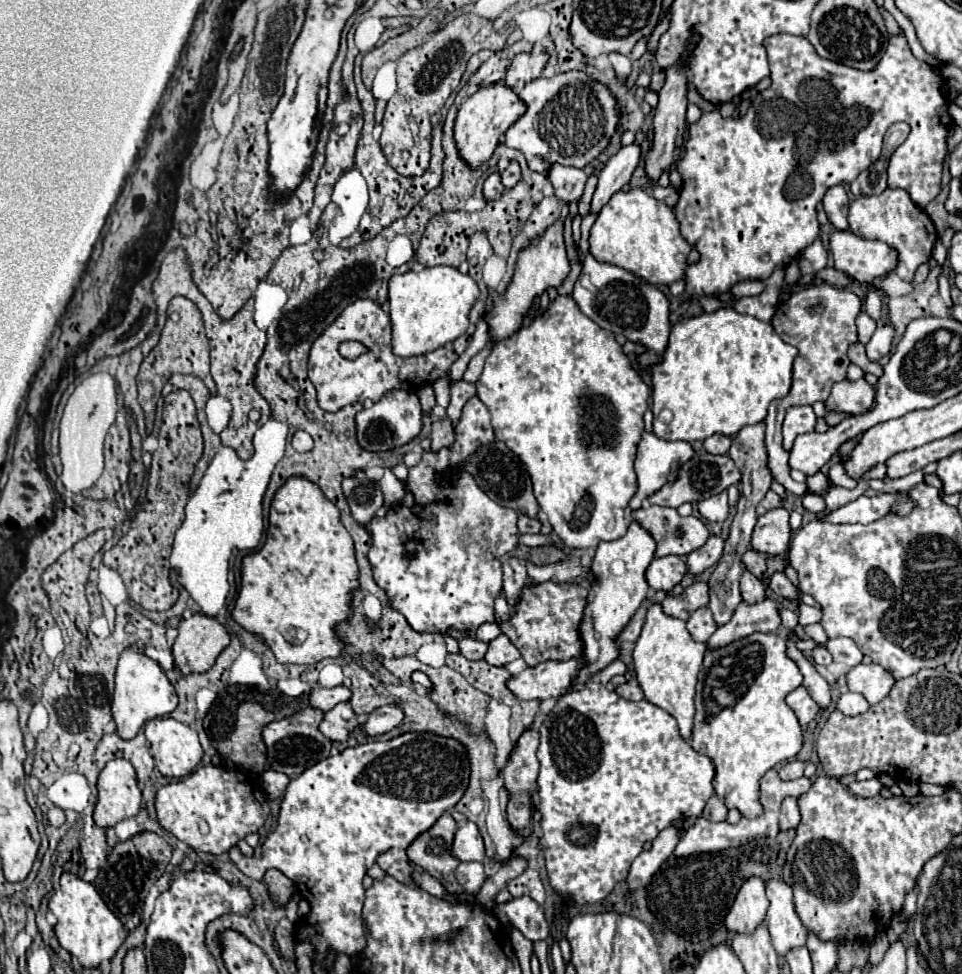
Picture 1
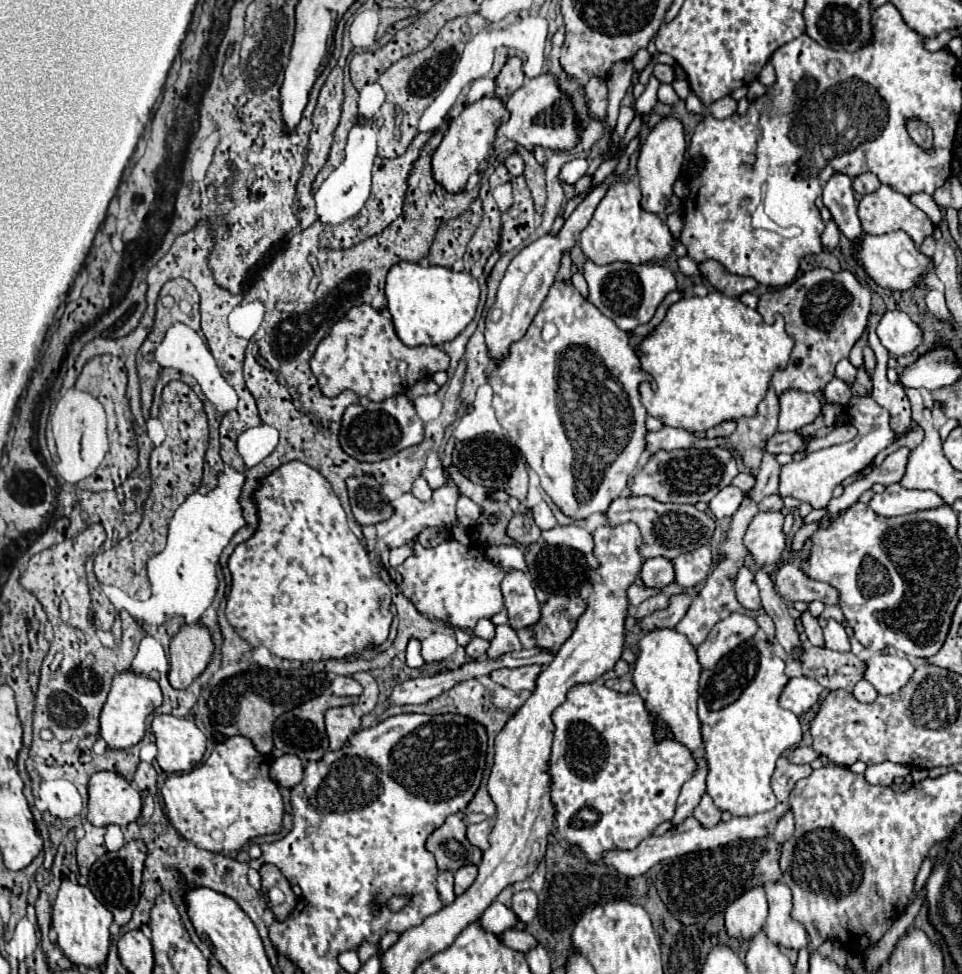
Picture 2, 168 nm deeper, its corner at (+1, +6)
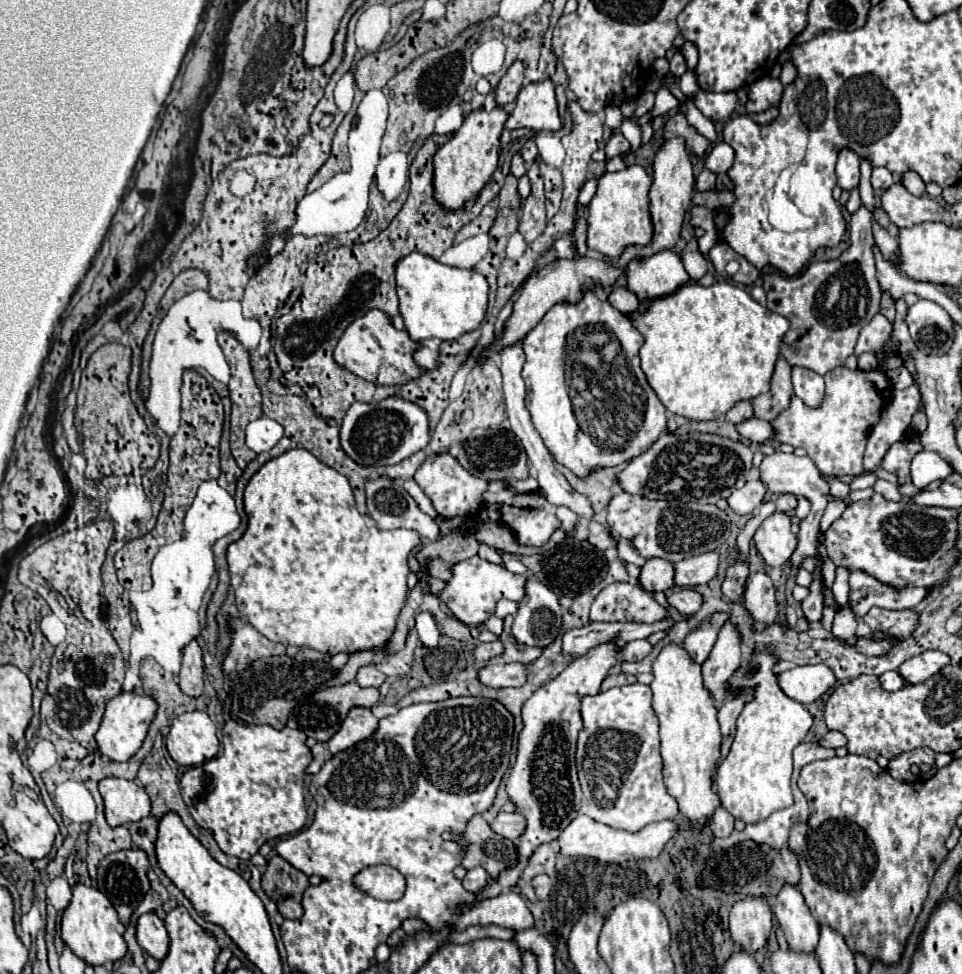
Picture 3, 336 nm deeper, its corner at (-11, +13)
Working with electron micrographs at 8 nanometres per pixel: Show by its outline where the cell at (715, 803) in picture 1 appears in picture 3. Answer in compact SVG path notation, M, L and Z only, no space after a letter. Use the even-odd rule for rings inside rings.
M721 806L715 810L713 814L713 820L711 820L711 830L717 838L727 838L731 832L733 832L733 822L735 818Z

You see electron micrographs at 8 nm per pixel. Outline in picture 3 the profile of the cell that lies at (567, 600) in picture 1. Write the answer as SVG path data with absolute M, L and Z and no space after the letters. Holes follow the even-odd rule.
M615 582L599 592L591 606L591 620L593 622L621 622L621 620L631 620L631 622L659 622L667 616L667 610L655 602L653 596L647 596L647 592L639 584L631 582Z

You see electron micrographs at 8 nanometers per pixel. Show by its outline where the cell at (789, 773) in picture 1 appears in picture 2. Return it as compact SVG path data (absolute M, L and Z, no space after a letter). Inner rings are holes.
M795 747L795 749L789 753L787 759L793 761L795 765L799 765L799 763L811 763L813 759L817 759L817 753L815 753L811 747Z

